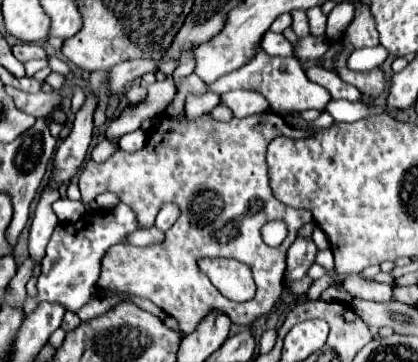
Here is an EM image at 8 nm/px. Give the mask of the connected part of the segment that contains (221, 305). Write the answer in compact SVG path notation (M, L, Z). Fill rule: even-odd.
M262 112L260 114L246 116L246 118L232 118L230 122L220 122L212 120L210 116L202 116L200 120L194 120L194 122L188 122L188 124L182 122L182 116L178 116L178 118L160 116L160 118L152 124L152 128L146 132L146 146L144 146L142 150L138 150L138 152L134 152L134 154L128 154L128 152L124 152L124 150L118 150L118 152L114 152L114 154L112 154L106 162L102 162L102 164L96 164L96 162L88 160L88 162L84 164L82 174L80 174L80 188L82 188L82 202L84 202L84 204L86 204L86 202L92 202L92 200L94 200L98 194L102 194L102 192L114 192L124 204L128 204L128 206L136 212L136 220L138 220L140 228L152 228L152 226L154 226L156 214L158 214L158 210L160 210L160 206L162 206L164 202L176 202L176 204L180 206L180 210L182 210L182 214L180 214L180 218L176 220L176 224L164 234L164 242L160 242L160 244L152 244L152 246L144 246L144 248L140 248L140 246L114 244L114 246L104 254L104 260L100 260L100 280L98 280L98 286L100 286L100 288L108 288L108 290L124 290L124 292L130 292L130 294L136 294L136 296L142 296L142 298L152 300L152 302L154 302L160 310L164 310L168 316L174 316L184 332L194 332L196 326L200 324L200 320L204 320L204 318L206 318L208 314L212 314L212 312L226 314L226 316L230 318L230 322L236 324L236 326L252 326L258 318L266 316L266 314L274 308L274 304L276 304L276 300L280 298L280 294L284 292L286 250L288 250L288 246L296 240L298 230L300 230L306 222L312 222L312 214L310 214L308 210L296 210L296 208L290 208L290 206L278 202L278 200L274 198L274 194L272 194L272 188L270 188L270 184L268 184L266 148L268 148L268 144L270 144L276 136L288 136L288 138L298 140L298 138L306 138L306 132L288 126L288 124L284 122L284 118L282 118L280 114L274 114L274 112ZM272 220L282 220L282 222L286 224L286 228L288 228L288 236L284 238L284 242L282 242L278 248L270 248L268 244L264 244L264 240L262 240L262 232L260 232L260 228L262 228L266 222L272 222ZM204 256L224 256L224 258L236 258L238 262L244 262L244 264L252 270L252 274L254 274L256 296L254 296L252 300L248 300L248 302L240 302L240 304L238 304L238 302L232 302L232 300L228 300L228 298L224 298L224 296L216 290L216 286L214 286L212 282L206 282L206 276L204 276L204 274L198 270L198 266L196 266L198 258L204 258Z

